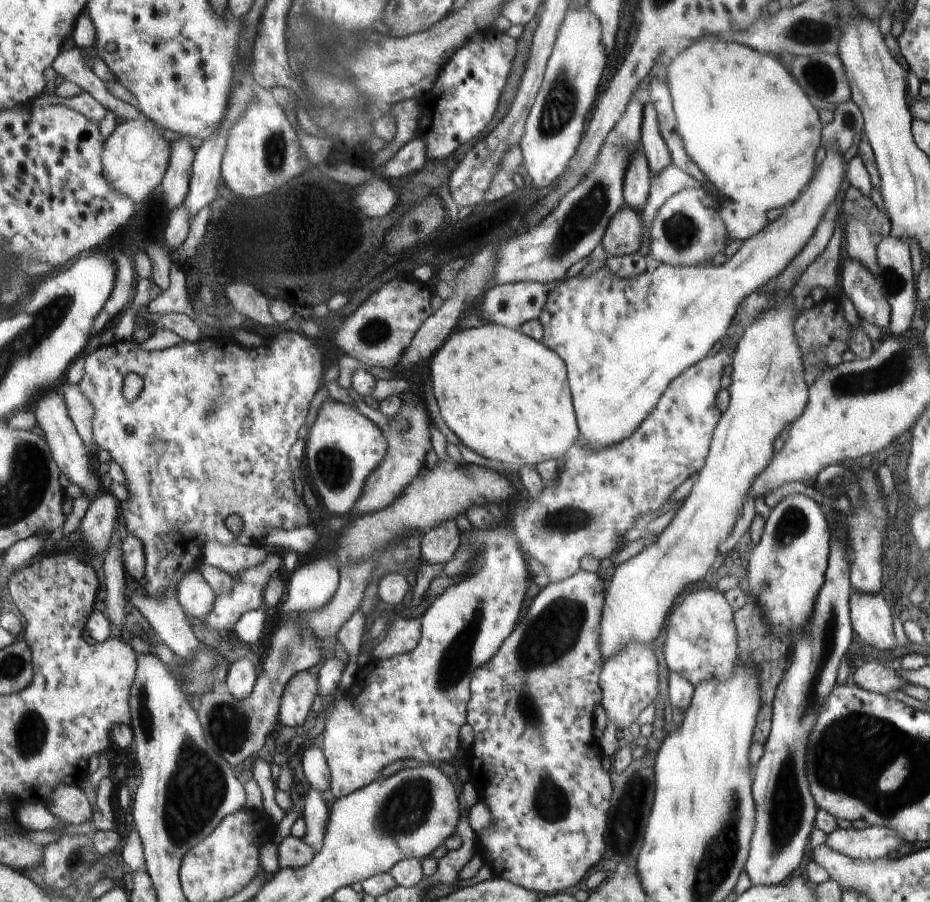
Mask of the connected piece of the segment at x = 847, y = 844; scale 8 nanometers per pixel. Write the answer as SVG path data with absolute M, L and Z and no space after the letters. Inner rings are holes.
M871 826L854 830L836 829L828 834L824 844L828 848L854 860L876 860L892 856L904 843L902 837L896 836L896 830L888 826Z

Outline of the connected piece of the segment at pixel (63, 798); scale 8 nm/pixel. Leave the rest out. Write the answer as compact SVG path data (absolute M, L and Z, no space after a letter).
M80 785L56 788L47 808L66 825L86 824L87 821L95 819L95 806Z

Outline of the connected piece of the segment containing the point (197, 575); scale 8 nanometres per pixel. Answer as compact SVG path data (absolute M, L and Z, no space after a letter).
M199 568L188 574L177 594L188 618L202 621L212 614L212 610L216 610L218 594Z

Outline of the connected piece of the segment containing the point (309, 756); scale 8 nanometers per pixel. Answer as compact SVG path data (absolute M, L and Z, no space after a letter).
M312 745L303 752L302 768L309 786L314 790L328 793L331 786L331 774L323 748Z

